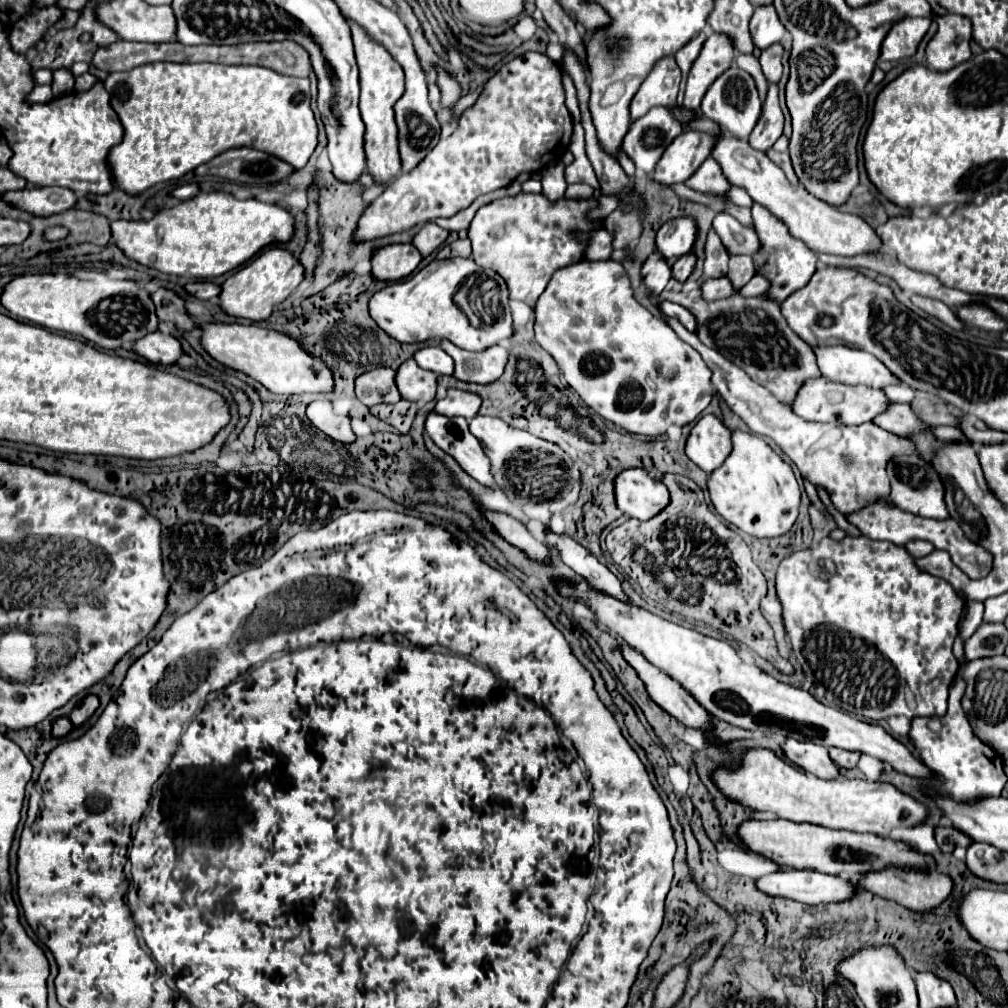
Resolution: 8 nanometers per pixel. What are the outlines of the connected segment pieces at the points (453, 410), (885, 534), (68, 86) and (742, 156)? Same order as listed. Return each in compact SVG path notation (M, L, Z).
M450 388L442 400L436 402L436 412L442 416L464 416L474 418L482 406L482 398L474 392Z
M866 504L866 508L860 508L858 512L852 512L850 516L846 516L846 520L856 526L860 530L862 536L870 538L870 540L888 540L892 544L908 544L910 540L928 540L930 544L934 544L936 550L946 550L952 558L952 562L966 572L966 576L970 578L982 578L992 570L992 556L980 548L978 544L972 544L960 530L960 526L956 524L954 518L946 518L946 520L928 520L928 518L918 518L906 512L900 512L894 504Z
M60 68L53 73L52 91L55 98L74 91L74 76L70 69Z
M722 128L720 134L716 136L716 144L710 156L720 164L722 174L732 186L744 188L754 202L766 206L766 210L772 212L778 220L782 220L794 238L804 240L804 244L808 244L812 252L816 254L824 252L824 254L836 254L836 256L856 256L864 252L874 252L882 246L880 238L860 216L840 212L838 208L806 192L800 184L792 186L786 180L784 172L766 154L754 150L746 140L738 140L730 136L726 128Z

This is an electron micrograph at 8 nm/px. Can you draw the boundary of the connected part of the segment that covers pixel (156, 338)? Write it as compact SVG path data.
M152 332L146 334L142 340L136 340L132 350L146 358L148 362L154 364L172 364L182 356L182 348L180 342L168 334L160 334L160 332Z

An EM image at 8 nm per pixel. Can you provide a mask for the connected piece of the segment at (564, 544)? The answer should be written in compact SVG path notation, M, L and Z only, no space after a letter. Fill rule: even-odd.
M544 526L542 532L544 532L544 542L548 546L556 548L560 560L566 566L570 566L578 576L582 576L592 590L612 596L616 600L622 600L624 604L630 602L630 598L624 594L624 590L620 586L620 580L588 548L584 548L582 544L578 544L564 532L560 532L560 534L552 532L550 526Z

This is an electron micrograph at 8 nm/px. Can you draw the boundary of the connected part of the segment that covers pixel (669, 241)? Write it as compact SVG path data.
M682 216L682 218L674 218L670 222L666 222L656 236L656 250L664 256L664 258L672 258L672 256L682 256L686 252L690 252L694 240L698 234L698 224L694 218L690 216Z

